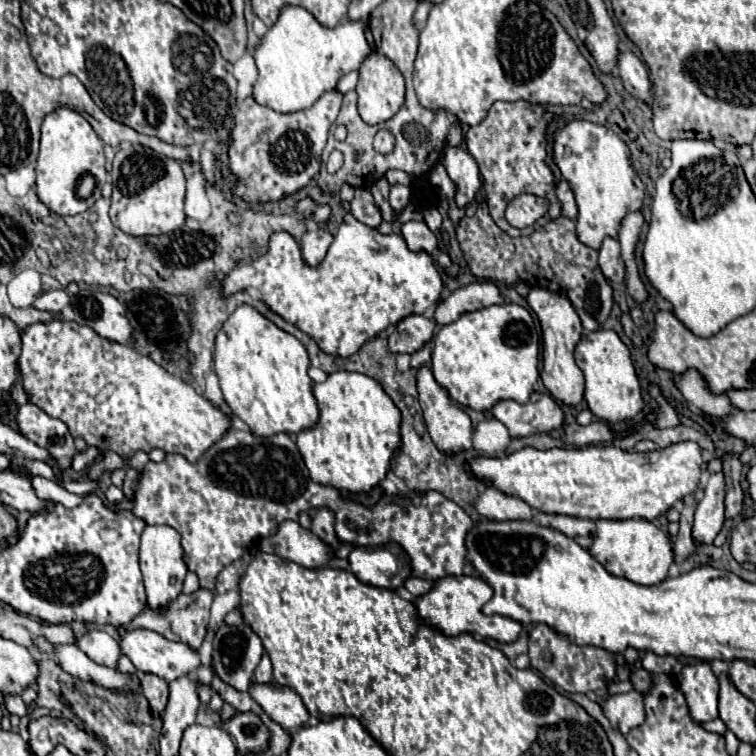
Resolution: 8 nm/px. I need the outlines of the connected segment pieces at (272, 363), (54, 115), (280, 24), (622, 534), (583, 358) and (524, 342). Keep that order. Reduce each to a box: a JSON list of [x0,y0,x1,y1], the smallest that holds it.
[[214,303,318,437],[36,107,106,215],[254,7,372,113],[588,519,674,585],[574,329,642,423],[432,303,538,411]]

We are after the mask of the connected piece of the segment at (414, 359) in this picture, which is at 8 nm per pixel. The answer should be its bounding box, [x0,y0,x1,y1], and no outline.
[410,343,431,369]

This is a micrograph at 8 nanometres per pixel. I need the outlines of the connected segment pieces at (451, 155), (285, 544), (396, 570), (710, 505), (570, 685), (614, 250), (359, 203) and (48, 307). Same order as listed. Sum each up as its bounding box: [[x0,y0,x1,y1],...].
[[442,147,480,207],[260,521,332,569],[348,547,410,589],[692,473,724,545],[528,625,616,693],[600,237,624,283],[350,189,382,227],[32,291,70,313]]

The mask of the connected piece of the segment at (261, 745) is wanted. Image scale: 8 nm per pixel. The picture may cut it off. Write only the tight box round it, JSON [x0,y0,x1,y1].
[222,713,268,753]

